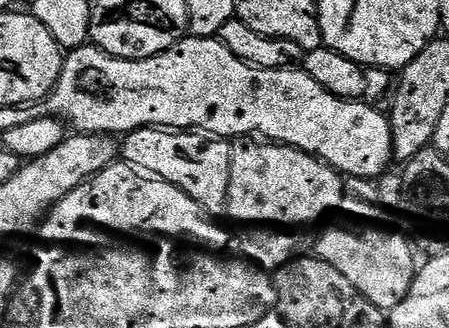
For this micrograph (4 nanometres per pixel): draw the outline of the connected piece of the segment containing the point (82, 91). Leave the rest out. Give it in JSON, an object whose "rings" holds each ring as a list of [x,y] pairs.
{"rings":[[[185,36],[172,46],[166,52],[155,54],[149,58],[119,58],[118,56],[110,56],[104,50],[99,50],[91,44],[79,46],[77,50],[67,51],[64,67],[60,69],[60,75],[56,81],[56,87],[52,89],[51,94],[46,99],[48,105],[47,113],[55,116],[65,123],[72,122],[71,129],[81,134],[111,134],[113,136],[123,136],[131,130],[137,130],[143,126],[166,126],[177,130],[191,130],[193,128],[206,133],[217,134],[219,138],[227,138],[229,140],[239,139],[241,136],[252,136],[257,130],[259,137],[264,140],[271,140],[277,144],[285,146],[293,146],[296,150],[305,150],[307,154],[315,154],[316,157],[328,163],[335,170],[340,171],[341,175],[351,176],[352,178],[367,178],[369,180],[379,179],[380,175],[389,169],[388,161],[393,161],[392,153],[392,124],[389,115],[383,109],[368,105],[363,100],[355,98],[339,98],[330,92],[326,92],[326,88],[322,88],[322,84],[318,84],[318,80],[314,80],[302,68],[289,68],[286,70],[263,70],[257,66],[246,64],[242,60],[238,60],[238,56],[234,56],[234,52],[230,52],[230,48],[226,48],[226,44],[222,44],[219,37],[215,38],[193,38]]]}

